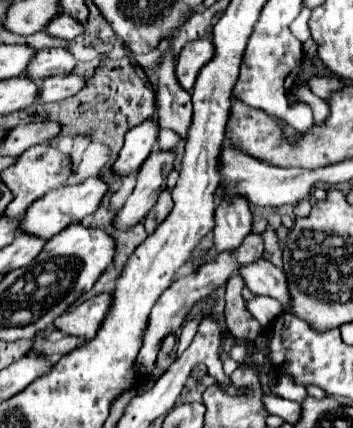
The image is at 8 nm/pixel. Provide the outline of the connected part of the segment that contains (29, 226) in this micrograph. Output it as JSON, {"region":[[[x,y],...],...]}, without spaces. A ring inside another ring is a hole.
{"region":[[[90,177],[86,179],[84,183],[80,185],[72,185],[72,187],[60,187],[60,189],[54,189],[52,193],[46,193],[44,197],[36,199],[24,213],[24,217],[20,219],[18,223],[18,229],[22,233],[28,233],[28,235],[36,235],[40,239],[50,239],[54,235],[58,235],[62,229],[66,229],[68,225],[74,225],[74,223],[80,223],[86,215],[92,215],[98,205],[100,205],[100,199],[104,197],[104,193],[108,191],[108,185],[100,179],[100,177]]]}

